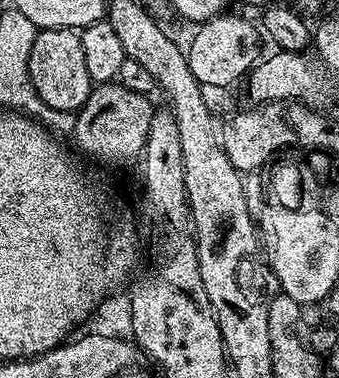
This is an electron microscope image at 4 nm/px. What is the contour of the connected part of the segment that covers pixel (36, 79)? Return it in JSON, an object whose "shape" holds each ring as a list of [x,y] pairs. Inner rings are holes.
{"shape":[[[65,28],[40,29],[33,40],[33,52],[29,52],[29,80],[33,80],[37,96],[41,96],[49,108],[64,112],[79,111],[93,89],[79,34]]]}

